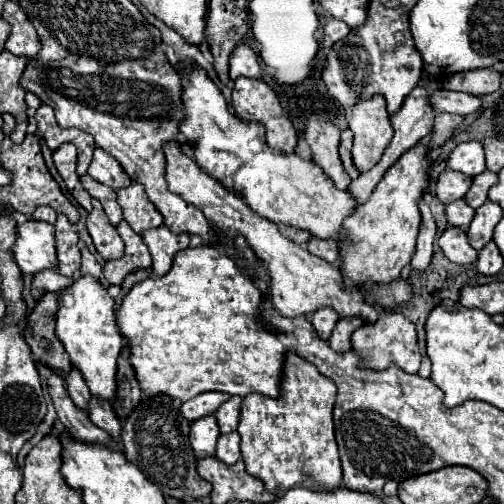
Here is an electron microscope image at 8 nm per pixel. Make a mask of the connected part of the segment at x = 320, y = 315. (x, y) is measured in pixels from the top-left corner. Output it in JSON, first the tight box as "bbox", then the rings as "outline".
{"bbox":[310,307,338,341],"outline":[[[328,307],[326,309],[320,309],[320,311],[316,311],[316,313],[310,315],[310,323],[314,325],[318,337],[324,339],[324,341],[328,341],[330,333],[332,333],[332,329],[336,325],[336,321],[338,321],[336,319],[336,313],[332,309],[328,309]]]}

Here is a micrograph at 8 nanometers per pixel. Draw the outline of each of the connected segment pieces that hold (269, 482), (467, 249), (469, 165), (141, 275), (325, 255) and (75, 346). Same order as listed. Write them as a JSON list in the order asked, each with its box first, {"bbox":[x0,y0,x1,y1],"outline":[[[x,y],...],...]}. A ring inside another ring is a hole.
[{"bbox":[238,351,342,495],"outline":[[[288,351],[284,359],[282,369],[282,383],[280,383],[280,395],[276,399],[252,393],[248,397],[242,397],[242,409],[240,409],[240,423],[238,433],[242,437],[240,449],[242,459],[246,463],[246,471],[250,475],[256,475],[266,485],[266,491],[272,491],[274,495],[280,495],[296,485],[304,485],[306,481],[314,481],[320,489],[334,489],[342,483],[342,471],[340,471],[340,457],[338,447],[334,441],[334,423],[332,423],[332,409],[336,401],[336,385],[330,379],[324,379],[316,367],[310,363],[304,363],[296,355],[296,351]]]},{"bbox":[438,227,478,265],"outline":[[[448,227],[440,241],[438,241],[440,249],[444,251],[444,255],[452,261],[452,263],[460,263],[460,265],[468,265],[468,263],[476,263],[478,259],[478,251],[472,249],[472,245],[466,239],[466,233],[462,229],[456,227]]]},{"bbox":[446,141,486,177],"outline":[[[466,141],[454,147],[454,151],[450,153],[446,167],[452,171],[460,171],[468,177],[476,177],[482,171],[486,171],[484,167],[486,159],[484,159],[484,149],[480,141]]]},{"bbox":[122,269,150,293],"outline":[[[144,269],[144,271],[134,271],[132,275],[128,275],[126,279],[124,279],[124,283],[122,283],[122,293],[126,293],[128,289],[132,289],[132,285],[134,283],[138,283],[140,279],[146,279],[150,275],[150,269]]]},{"bbox":[308,237,340,263],"outline":[[[310,237],[308,239],[308,251],[328,263],[336,263],[338,257],[340,257],[340,251],[338,251],[338,243],[332,241],[332,239],[318,239],[318,237]]]},{"bbox":[56,275,122,411],"outline":[[[82,275],[70,287],[58,293],[56,337],[66,347],[74,365],[66,377],[66,389],[72,401],[84,411],[90,393],[100,401],[110,401],[112,395],[116,395],[116,359],[122,351],[122,337],[114,323],[114,299],[108,295],[108,287],[102,281],[94,279],[92,275]],[[76,367],[84,377],[80,371],[76,371]]]}]

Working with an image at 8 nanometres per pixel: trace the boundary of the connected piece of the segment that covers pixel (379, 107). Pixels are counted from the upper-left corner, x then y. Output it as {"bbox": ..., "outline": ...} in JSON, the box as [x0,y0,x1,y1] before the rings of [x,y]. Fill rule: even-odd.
{"bbox":[348,95,394,171],"outline":[[[372,95],[368,99],[358,99],[356,107],[352,107],[348,125],[354,133],[354,165],[358,171],[368,171],[368,167],[374,167],[376,161],[380,161],[380,155],[394,135],[384,97]]]}

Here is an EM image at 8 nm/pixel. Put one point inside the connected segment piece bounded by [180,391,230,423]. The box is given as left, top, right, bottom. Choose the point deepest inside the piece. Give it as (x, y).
(204, 404)

